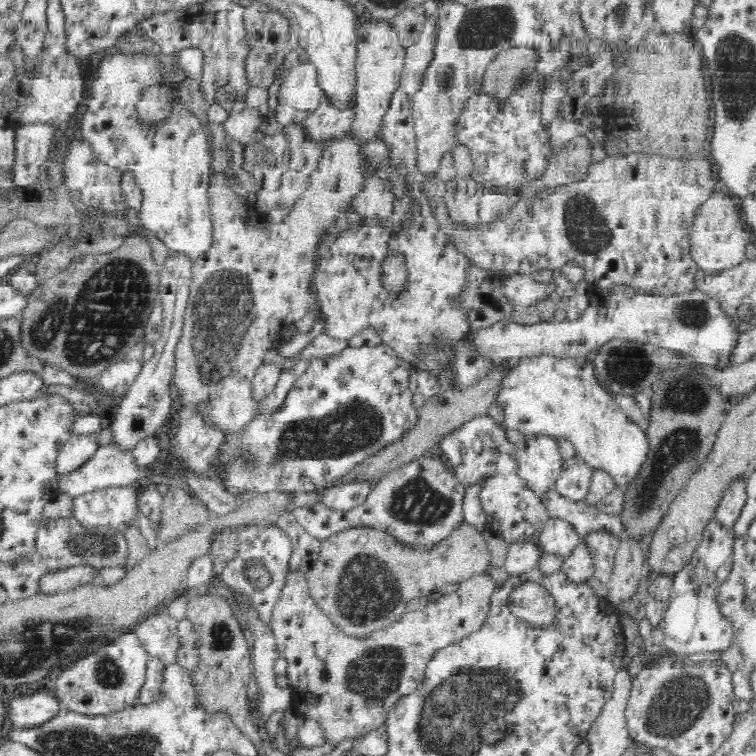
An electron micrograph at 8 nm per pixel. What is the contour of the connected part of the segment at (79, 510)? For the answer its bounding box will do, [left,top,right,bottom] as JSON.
[73,487,142,528]

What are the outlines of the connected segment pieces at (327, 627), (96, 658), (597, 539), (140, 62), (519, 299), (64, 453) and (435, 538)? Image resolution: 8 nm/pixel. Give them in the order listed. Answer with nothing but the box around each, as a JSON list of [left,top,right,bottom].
[[270,568,494,745],[56,633,149,715],[584,531,621,584],[79,53,213,261],[503,275,556,308],[56,433,99,476],[291,456,465,550]]

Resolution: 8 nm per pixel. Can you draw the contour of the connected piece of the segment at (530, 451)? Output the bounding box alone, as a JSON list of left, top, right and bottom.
[517,435,563,495]

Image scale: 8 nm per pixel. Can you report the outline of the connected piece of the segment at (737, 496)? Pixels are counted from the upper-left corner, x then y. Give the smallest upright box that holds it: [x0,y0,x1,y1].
[715,479,746,529]

